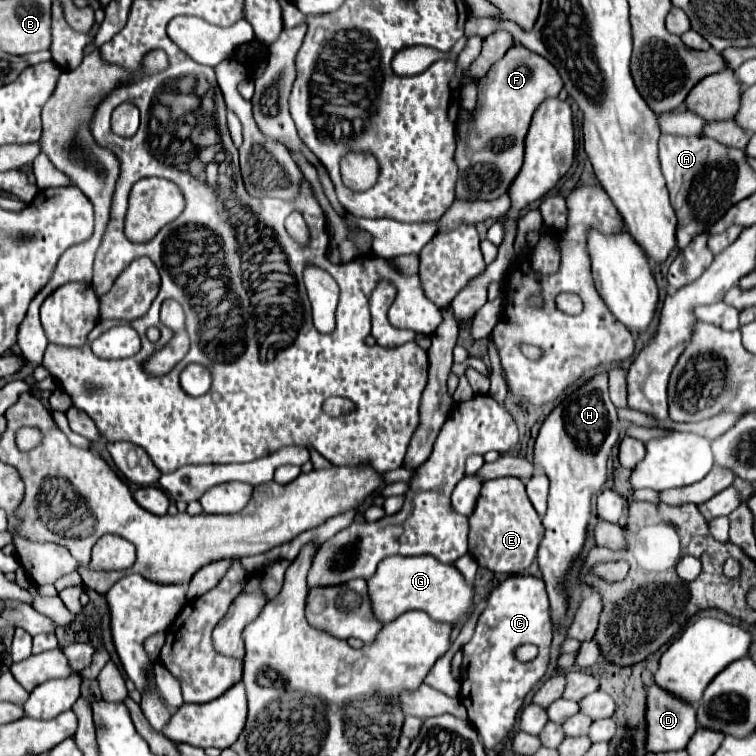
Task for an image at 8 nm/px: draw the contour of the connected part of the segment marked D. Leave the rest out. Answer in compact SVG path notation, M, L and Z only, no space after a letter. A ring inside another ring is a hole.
M659 686L647 688L647 710L645 710L645 722L647 722L647 740L645 750L647 752L671 752L671 750L683 750L689 742L689 738L697 730L697 718L695 708L677 700L669 692L661 690Z

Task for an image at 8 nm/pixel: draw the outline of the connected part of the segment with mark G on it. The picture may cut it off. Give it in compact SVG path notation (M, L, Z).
M387 556L385 560L379 562L377 572L367 580L367 590L369 590L373 614L375 614L377 622L381 622L381 624L395 620L403 612L423 610L437 622L451 622L451 624L459 626L469 618L467 610L471 610L471 600L473 600L473 586L469 586L465 582L461 572L453 564L437 562L433 556Z

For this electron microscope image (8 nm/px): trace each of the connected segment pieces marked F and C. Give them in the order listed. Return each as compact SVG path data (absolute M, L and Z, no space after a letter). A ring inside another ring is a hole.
M515 46L483 78L471 78L467 70L467 50L461 50L457 56L457 78L477 84L477 106L469 116L467 130L459 126L455 150L455 164L459 168L459 178L455 184L457 200L493 200L505 194L513 178L519 174L523 164L523 142L529 130L529 122L537 106L561 92L563 82L551 62ZM469 172L469 184L467 184Z
M511 576L493 588L487 598L487 608L481 612L475 634L469 644L463 646L463 664L461 664L461 698L463 706L469 712L469 720L479 732L485 748L493 748L499 744L515 726L517 712L523 704L523 698L529 690L543 678L549 662L549 646L551 646L551 616L549 616L549 598L545 592L545 582L535 576ZM523 644L535 644L539 654L531 662L519 662L515 658L515 650Z

